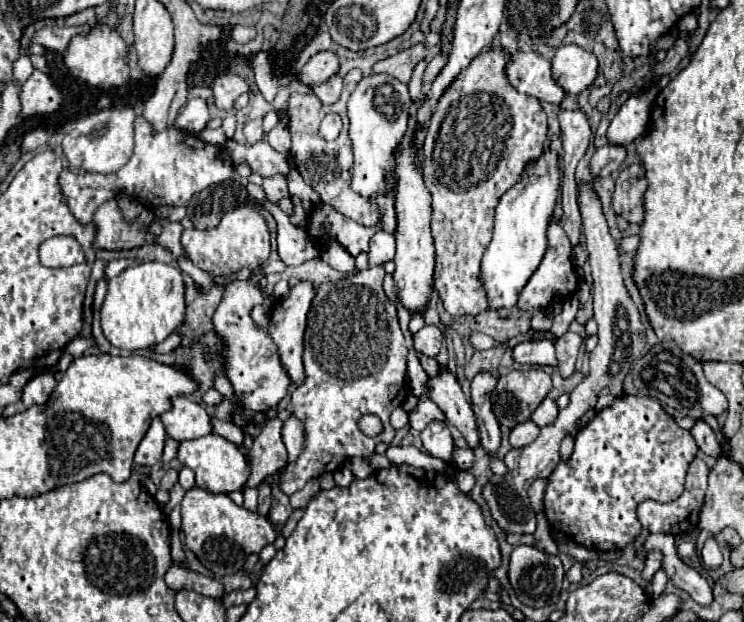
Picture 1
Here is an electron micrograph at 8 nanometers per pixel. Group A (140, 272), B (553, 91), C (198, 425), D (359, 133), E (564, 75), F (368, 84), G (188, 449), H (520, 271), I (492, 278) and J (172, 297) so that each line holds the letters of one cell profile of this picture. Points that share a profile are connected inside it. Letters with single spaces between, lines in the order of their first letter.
A J
B
C
D F
E
G
H I

